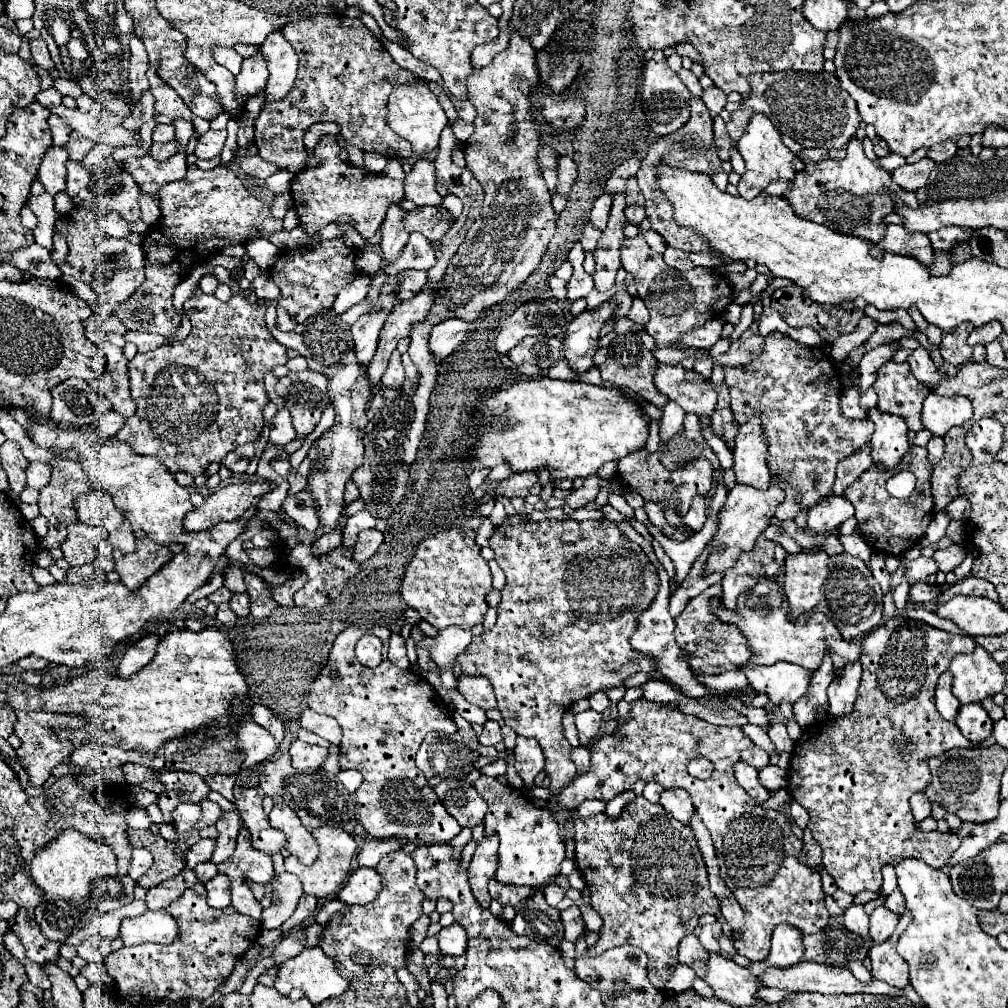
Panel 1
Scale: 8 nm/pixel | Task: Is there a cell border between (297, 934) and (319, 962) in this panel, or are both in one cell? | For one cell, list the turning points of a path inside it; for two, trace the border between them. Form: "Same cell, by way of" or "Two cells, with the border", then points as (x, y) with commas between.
Two cells, with the border (278, 967), (281, 966), (285, 961), (287, 961), (287, 959), (290, 959), (291, 957), (296, 957), (305, 947)

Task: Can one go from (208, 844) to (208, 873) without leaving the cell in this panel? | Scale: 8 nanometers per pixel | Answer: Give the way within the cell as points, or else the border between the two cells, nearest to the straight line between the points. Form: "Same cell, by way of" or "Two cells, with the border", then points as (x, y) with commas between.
Two cells, with the border (193, 870), (199, 863), (204, 863), (205, 861), (211, 860)

